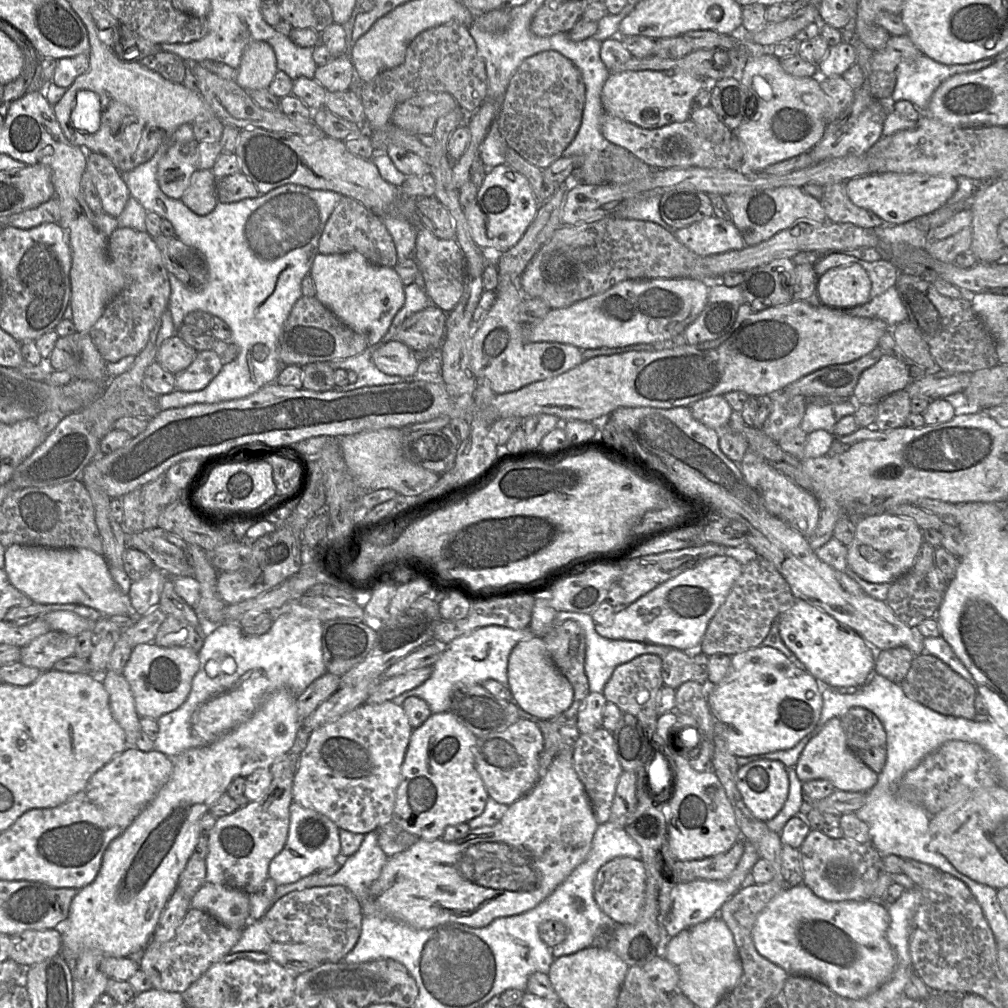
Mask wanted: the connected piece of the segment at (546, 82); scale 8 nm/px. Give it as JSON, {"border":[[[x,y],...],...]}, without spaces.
{"border":[[[547,50],[526,58],[509,82],[498,115],[498,128],[507,146],[541,170],[550,166],[562,157],[564,149],[571,143],[579,130],[585,92],[585,84],[580,70],[561,53]]]}

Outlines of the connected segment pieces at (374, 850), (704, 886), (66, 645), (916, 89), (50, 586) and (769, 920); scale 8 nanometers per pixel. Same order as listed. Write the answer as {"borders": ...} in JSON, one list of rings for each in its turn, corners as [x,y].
{"borders":[[[[372,831],[365,834],[359,850],[350,857],[343,858],[341,869],[333,876],[326,877],[319,873],[313,873],[296,881],[295,883],[279,885],[276,888],[275,900],[293,891],[301,891],[313,887],[341,885],[349,889],[360,901],[363,914],[363,902],[365,902],[368,898],[371,885],[379,878],[381,871],[388,860],[388,857],[378,845],[377,832],[378,831]]],[[[745,841],[744,853],[736,869],[727,879],[720,881],[697,879],[691,882],[676,883],[672,890],[671,911],[663,920],[668,936],[672,938],[684,929],[716,917],[721,906],[742,886],[752,885],[751,870],[759,858],[756,848],[750,842]]],[[[50,630],[20,647],[19,662],[41,672],[52,670],[57,661],[74,656],[76,642],[77,636]]],[[[923,54],[901,62],[896,71],[896,84],[891,96],[892,104],[906,100],[926,114],[930,99],[939,85],[953,75],[978,71],[991,66],[995,58],[970,64],[946,65]]],[[[13,544],[5,550],[4,570],[11,584],[39,604],[80,604],[92,607],[104,617],[132,615],[127,593],[121,591],[110,573],[110,566],[103,555],[85,548],[46,548]]],[[[800,884],[785,888],[758,915],[752,930],[754,945],[763,957],[783,968],[789,975],[814,978],[848,1000],[863,999],[892,976],[896,956],[887,939],[890,916],[882,901],[830,902],[817,897],[810,888]]]]}

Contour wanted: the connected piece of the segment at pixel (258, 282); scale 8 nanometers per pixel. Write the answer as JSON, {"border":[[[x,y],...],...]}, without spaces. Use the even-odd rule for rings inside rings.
{"border":[[[182,124],[167,141],[159,146],[150,160],[130,171],[121,172],[121,176],[129,189],[130,196],[138,200],[147,212],[155,212],[169,220],[175,229],[176,237],[184,244],[196,249],[207,264],[208,281],[206,287],[200,292],[189,290],[176,276],[168,273],[171,286],[168,309],[171,311],[175,328],[178,329],[183,324],[184,317],[188,313],[196,310],[207,312],[227,323],[231,329],[229,342],[235,343],[240,353],[233,361],[224,364],[220,372],[204,389],[191,392],[175,389],[171,393],[156,396],[160,410],[181,408],[196,403],[218,403],[240,399],[276,381],[278,373],[284,367],[277,352],[283,325],[292,307],[302,296],[302,280],[310,273],[313,260],[319,253],[318,244],[321,234],[330,215],[343,197],[334,191],[311,189],[288,183],[255,198],[246,198],[232,203],[218,202],[209,214],[198,215],[181,199],[166,196],[157,181],[158,163],[167,149],[174,143],[193,140],[195,138],[192,125]]]}

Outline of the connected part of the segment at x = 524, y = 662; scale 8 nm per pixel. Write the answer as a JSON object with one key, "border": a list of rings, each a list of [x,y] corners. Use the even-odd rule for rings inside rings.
{"border":[[[543,638],[520,641],[508,658],[508,685],[517,706],[538,720],[550,720],[566,711],[573,701],[573,687],[552,662]]]}

